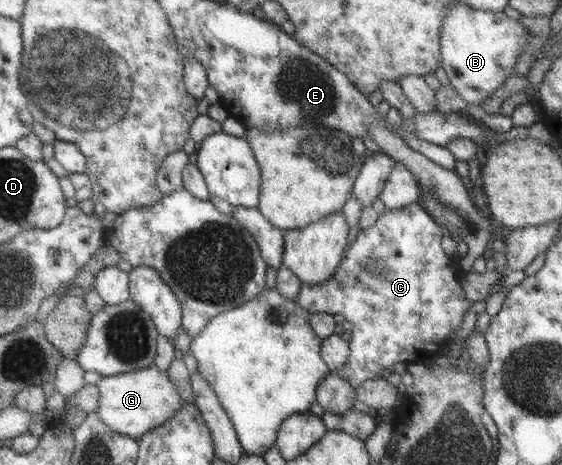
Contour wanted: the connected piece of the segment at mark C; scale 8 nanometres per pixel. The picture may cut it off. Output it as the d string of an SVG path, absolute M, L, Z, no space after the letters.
M417 203L385 209L372 226L357 232L354 242L342 254L332 278L316 286L301 283L297 294L300 308L310 314L341 314L344 321L352 324L348 360L333 372L344 378L352 388L360 386L365 380L378 379L388 366L396 362L425 364L429 359L436 358L448 344L450 332L461 326L464 313L471 305L459 283L459 278L466 271L459 270L457 260L442 251L440 238L444 233L443 226L434 222L432 216Z

